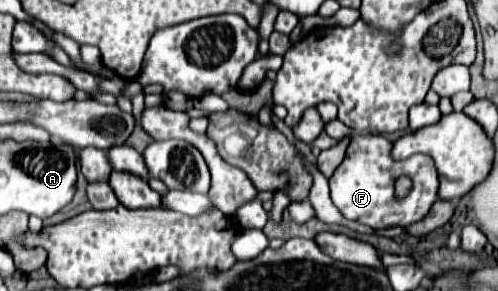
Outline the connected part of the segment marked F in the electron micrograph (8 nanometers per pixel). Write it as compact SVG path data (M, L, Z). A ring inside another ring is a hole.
M355 132L347 146L345 160L337 166L329 178L331 200L347 220L355 220L369 228L391 228L391 226L409 226L421 220L433 202L437 200L437 170L431 158L415 154L405 162L393 162L391 158L393 144L379 134L361 134ZM405 174L413 180L413 188L407 196L399 198L395 194L395 180Z

